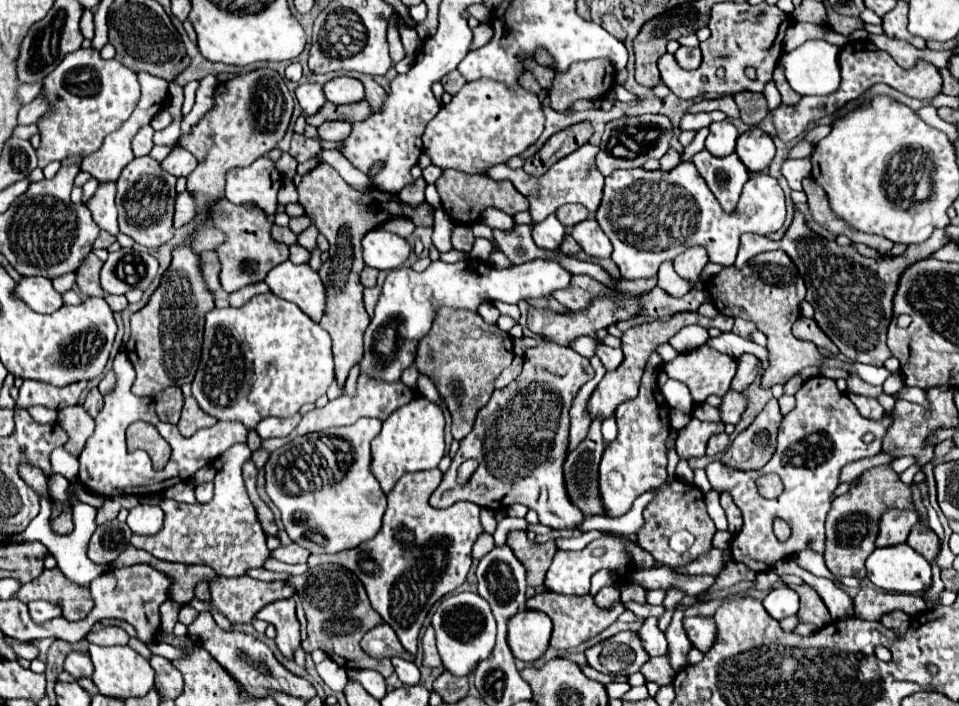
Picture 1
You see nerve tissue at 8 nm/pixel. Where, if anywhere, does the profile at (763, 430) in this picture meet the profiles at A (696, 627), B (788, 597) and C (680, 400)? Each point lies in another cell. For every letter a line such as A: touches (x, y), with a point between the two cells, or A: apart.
A: apart
B: apart
C: apart

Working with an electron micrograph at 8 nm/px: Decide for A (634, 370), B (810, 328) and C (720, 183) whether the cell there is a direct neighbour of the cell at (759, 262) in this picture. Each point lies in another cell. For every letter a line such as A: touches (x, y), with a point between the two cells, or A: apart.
A: touches (727, 315)
B: touches (801, 339)
C: apart

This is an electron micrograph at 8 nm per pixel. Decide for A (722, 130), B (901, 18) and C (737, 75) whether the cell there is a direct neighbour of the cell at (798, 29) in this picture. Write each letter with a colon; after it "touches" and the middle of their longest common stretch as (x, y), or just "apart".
A: apart
B: apart
C: touches (784, 36)

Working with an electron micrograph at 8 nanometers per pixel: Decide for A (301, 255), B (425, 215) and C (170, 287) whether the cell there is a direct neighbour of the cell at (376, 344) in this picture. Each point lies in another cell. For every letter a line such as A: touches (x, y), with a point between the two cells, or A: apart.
A: apart
B: touches (363, 339)
C: apart

